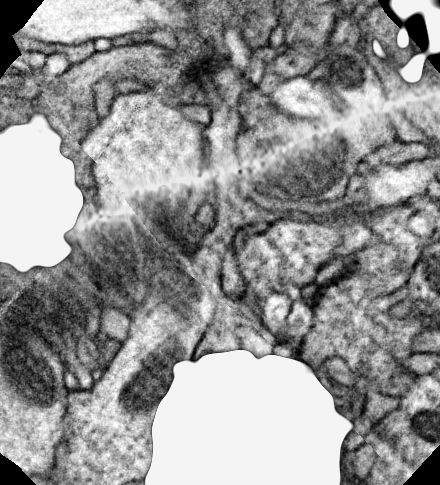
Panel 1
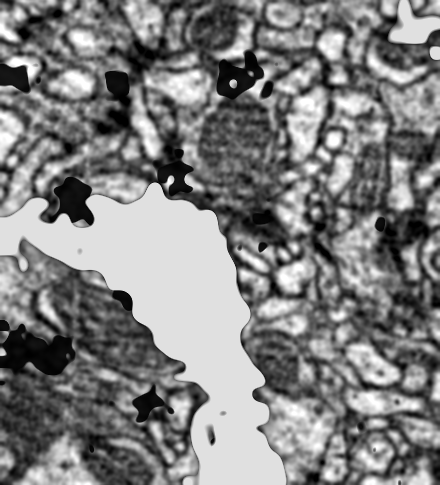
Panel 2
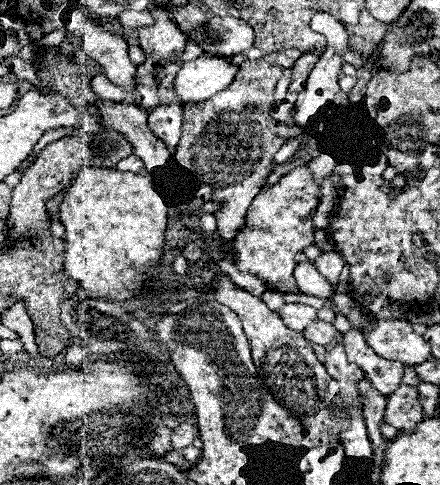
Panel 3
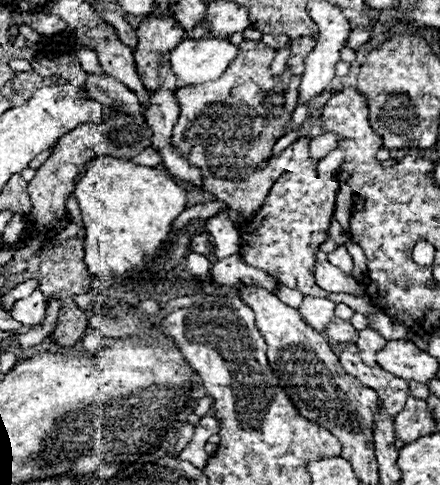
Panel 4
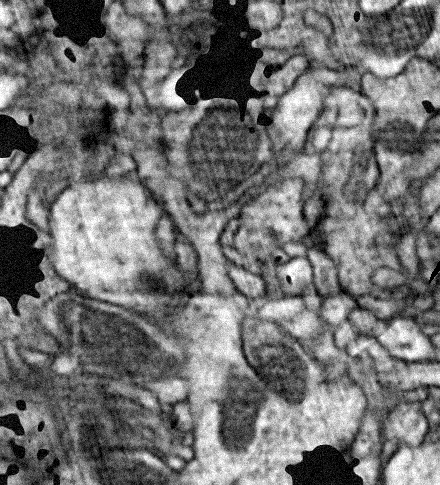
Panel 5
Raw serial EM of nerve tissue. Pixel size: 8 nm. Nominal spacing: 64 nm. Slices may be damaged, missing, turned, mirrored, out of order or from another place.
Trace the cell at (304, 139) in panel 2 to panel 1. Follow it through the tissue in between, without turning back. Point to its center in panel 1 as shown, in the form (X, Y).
(388, 188)

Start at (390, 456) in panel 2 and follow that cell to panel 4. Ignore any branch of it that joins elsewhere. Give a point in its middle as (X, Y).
(415, 422)

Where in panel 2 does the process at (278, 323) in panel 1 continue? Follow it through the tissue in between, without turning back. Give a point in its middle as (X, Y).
(290, 279)

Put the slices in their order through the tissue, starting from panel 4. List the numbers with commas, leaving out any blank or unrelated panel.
4, 3, 1, 5, 2

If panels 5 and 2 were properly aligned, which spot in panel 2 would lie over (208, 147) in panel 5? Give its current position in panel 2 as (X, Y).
(220, 142)

